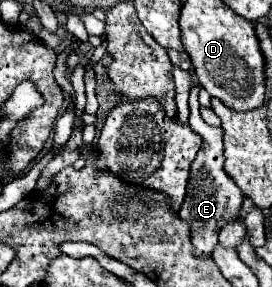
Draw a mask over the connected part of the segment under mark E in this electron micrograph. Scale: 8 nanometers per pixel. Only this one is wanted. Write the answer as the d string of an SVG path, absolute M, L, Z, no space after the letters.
M196 84L189 95L189 125L195 133L203 137L203 147L197 153L193 165L191 165L191 175L189 175L189 187L187 187L187 197L179 209L179 217L185 219L191 225L191 237L195 245L195 255L197 257L207 257L211 255L213 247L217 245L217 233L221 225L229 219L235 219L243 201L241 189L225 175L223 169L223 131L217 127L209 127L201 115L199 115L198 94L200 87Z

